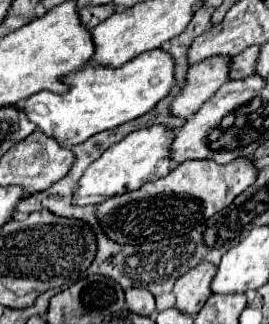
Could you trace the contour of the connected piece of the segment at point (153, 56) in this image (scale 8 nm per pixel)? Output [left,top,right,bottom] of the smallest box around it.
[21,48,175,148]

